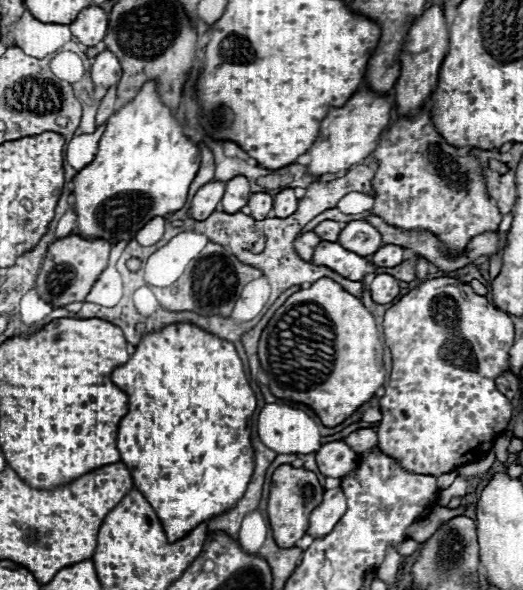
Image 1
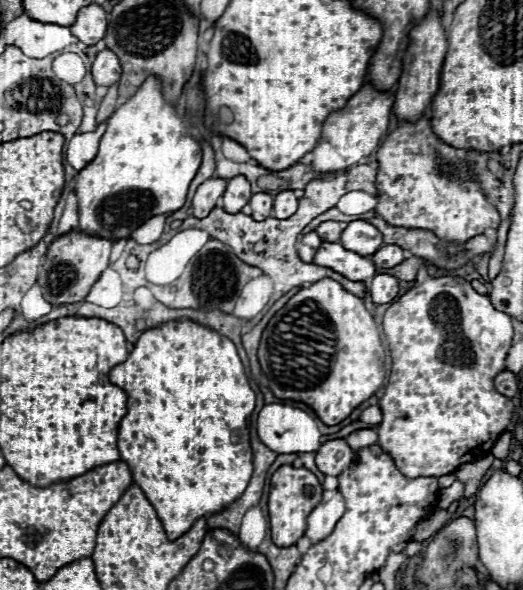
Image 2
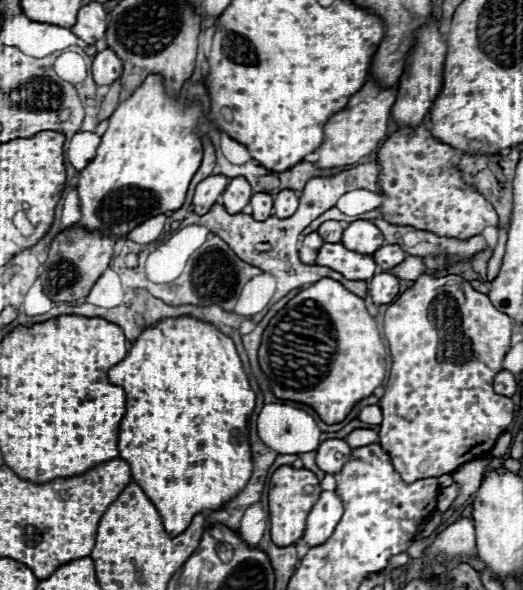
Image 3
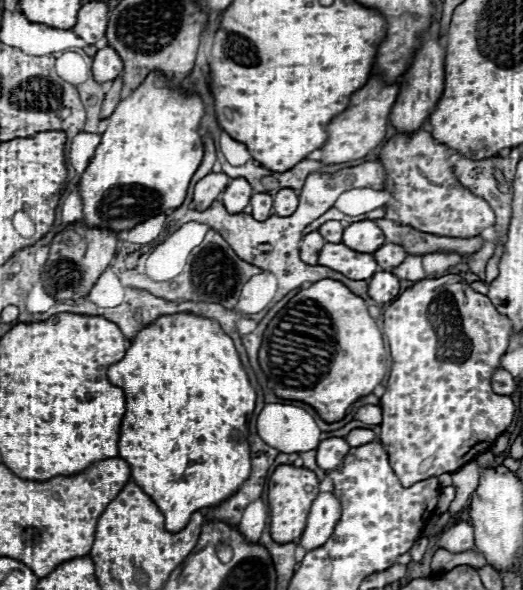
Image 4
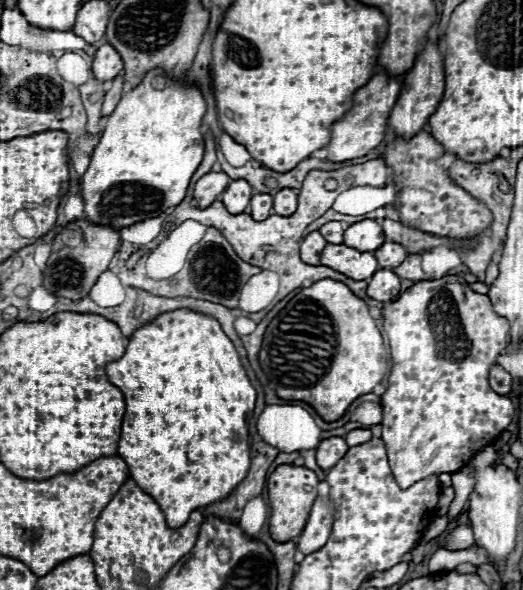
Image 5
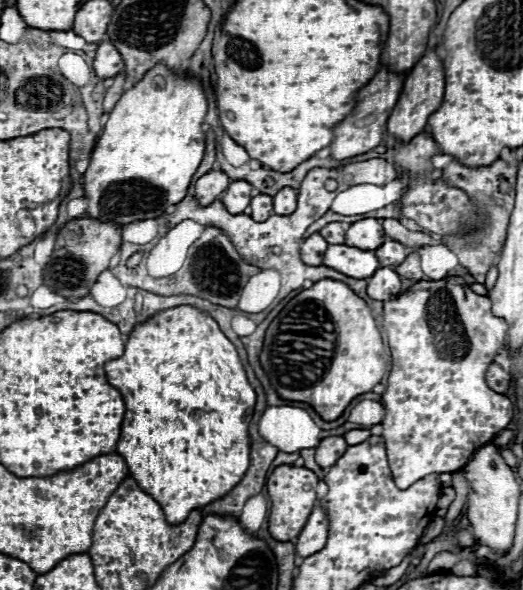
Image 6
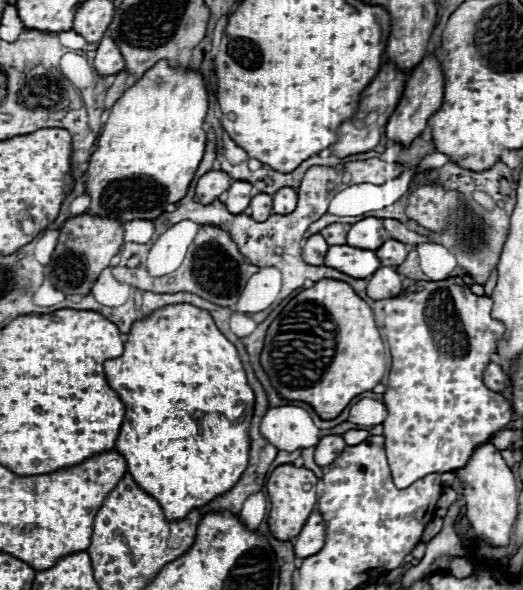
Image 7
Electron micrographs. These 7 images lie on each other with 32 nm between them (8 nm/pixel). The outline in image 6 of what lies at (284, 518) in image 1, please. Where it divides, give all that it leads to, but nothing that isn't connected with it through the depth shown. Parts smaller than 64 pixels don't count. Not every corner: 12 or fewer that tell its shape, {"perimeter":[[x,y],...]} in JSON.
{"perimeter":[[282,464],[270,474],[268,528],[278,542],[302,532],[318,478]]}

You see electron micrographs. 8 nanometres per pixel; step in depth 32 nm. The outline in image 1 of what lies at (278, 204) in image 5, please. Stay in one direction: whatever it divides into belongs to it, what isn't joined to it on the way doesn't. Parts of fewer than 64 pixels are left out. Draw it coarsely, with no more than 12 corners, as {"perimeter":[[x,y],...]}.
{"perimeter":[[292,188],[274,196],[274,216],[292,216],[296,200]]}

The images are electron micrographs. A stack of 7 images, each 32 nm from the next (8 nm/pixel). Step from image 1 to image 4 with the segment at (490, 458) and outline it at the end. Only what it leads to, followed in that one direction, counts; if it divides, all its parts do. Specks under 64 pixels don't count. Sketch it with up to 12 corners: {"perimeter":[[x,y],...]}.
{"perimeter":[[468,462],[452,474],[456,498],[452,514],[466,506],[478,488],[480,466]]}

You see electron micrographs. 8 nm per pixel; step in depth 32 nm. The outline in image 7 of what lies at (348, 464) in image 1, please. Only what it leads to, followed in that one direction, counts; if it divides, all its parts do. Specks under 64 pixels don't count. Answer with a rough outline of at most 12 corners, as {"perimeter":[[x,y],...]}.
{"perimeter":[[324,436],[316,446],[316,464],[330,466],[346,442]]}

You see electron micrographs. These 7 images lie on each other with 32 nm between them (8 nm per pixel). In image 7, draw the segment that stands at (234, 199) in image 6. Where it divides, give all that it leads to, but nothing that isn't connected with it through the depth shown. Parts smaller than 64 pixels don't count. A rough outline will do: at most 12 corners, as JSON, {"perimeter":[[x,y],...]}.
{"perimeter":[[236,180],[226,192],[226,208],[242,214],[252,200],[252,184]]}

